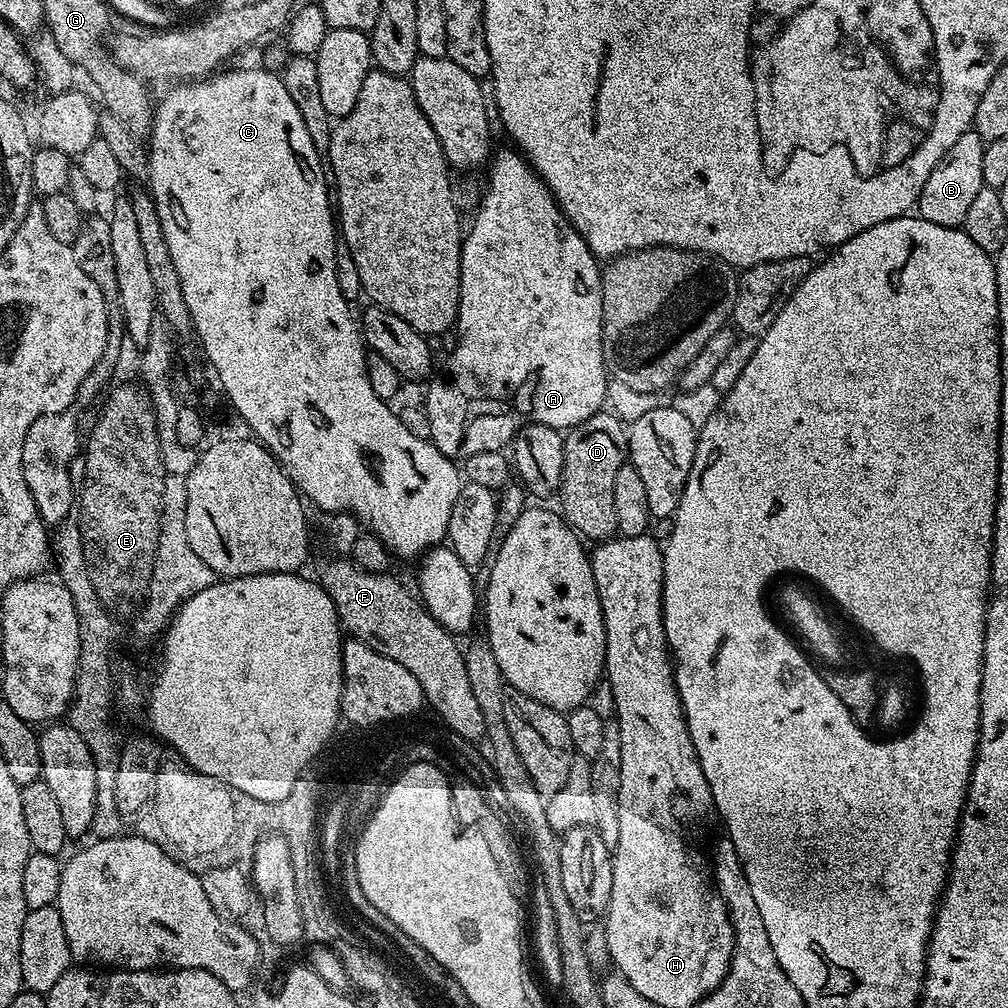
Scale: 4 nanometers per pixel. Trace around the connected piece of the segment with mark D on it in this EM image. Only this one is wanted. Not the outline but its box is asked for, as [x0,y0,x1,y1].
[558,411,628,542]

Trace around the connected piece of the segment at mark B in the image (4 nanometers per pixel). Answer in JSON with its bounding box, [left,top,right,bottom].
[918,130,986,228]

